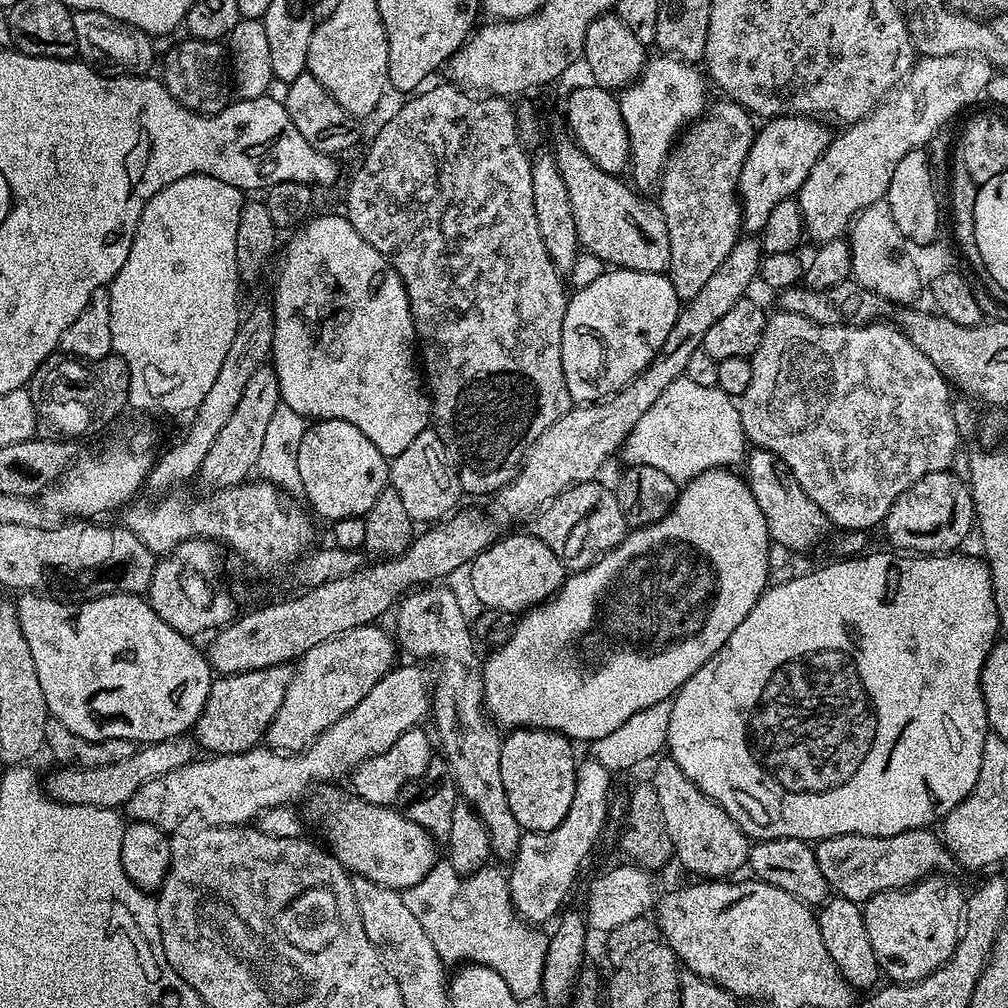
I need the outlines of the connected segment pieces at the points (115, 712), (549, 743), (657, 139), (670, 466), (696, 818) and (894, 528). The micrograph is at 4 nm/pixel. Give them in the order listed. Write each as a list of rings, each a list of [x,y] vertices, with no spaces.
[[[24,590],[14,600],[16,617],[22,626],[22,635],[26,637],[26,643],[30,645],[30,654],[34,658],[34,670],[38,670],[38,682],[42,685],[42,694],[46,694],[46,706],[51,719],[62,722],[66,730],[74,730],[78,738],[87,740],[109,740],[110,738],[122,738],[131,740],[137,745],[157,744],[163,740],[172,740],[175,736],[183,736],[189,730],[195,729],[198,718],[206,706],[206,698],[210,694],[210,686],[214,679],[212,665],[208,663],[208,657],[203,651],[195,648],[193,641],[180,632],[176,632],[140,594],[116,592],[113,596],[93,596],[81,599],[81,604],[67,604],[67,599],[57,598],[52,594],[45,594],[40,590]]]
[[[518,728],[509,731],[503,737],[500,745],[500,765],[502,766],[502,786],[506,786],[506,802],[510,802],[510,810],[514,814],[514,818],[518,822],[518,826],[524,832],[549,832],[554,830],[562,822],[562,818],[566,818],[566,810],[570,810],[570,802],[574,802],[574,786],[576,785],[576,765],[578,763],[578,755],[574,749],[573,741],[563,736],[561,732],[551,732],[548,728]]]
[[[656,54],[645,64],[644,73],[619,93],[622,118],[632,147],[630,180],[637,189],[655,189],[659,185],[664,161],[678,137],[689,122],[699,120],[706,111],[710,84],[705,73],[696,68],[699,67],[695,63],[676,56]]]
[[[687,378],[670,382],[662,398],[638,418],[622,445],[629,465],[645,464],[662,470],[677,482],[693,480],[711,468],[732,466],[746,452],[746,437],[737,401],[720,387],[700,386]]]
[[[670,758],[659,761],[656,773],[650,776],[650,782],[658,794],[658,806],[662,806],[662,818],[666,818],[666,834],[670,834],[670,842],[675,859],[680,859],[684,868],[692,872],[705,872],[708,878],[728,878],[740,867],[748,863],[750,837],[702,791]]]
[[[952,470],[926,474],[910,490],[897,498],[894,506],[884,518],[882,531],[888,535],[888,540],[893,549],[903,550],[908,554],[952,554],[957,551],[956,548],[968,535],[974,532],[974,509],[972,506],[971,487],[963,479],[960,480],[952,473]]]

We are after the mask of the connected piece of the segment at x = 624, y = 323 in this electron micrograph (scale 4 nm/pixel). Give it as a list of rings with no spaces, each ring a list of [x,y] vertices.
[[[612,268],[604,271],[600,278],[590,283],[590,286],[575,289],[571,293],[568,309],[562,322],[562,374],[566,378],[566,390],[570,394],[572,401],[577,405],[581,405],[595,404],[598,400],[606,400],[616,392],[621,392],[635,376],[642,374],[642,370],[646,370],[646,366],[651,360],[655,360],[656,355],[662,350],[662,344],[666,342],[666,334],[670,334],[670,330],[676,321],[676,315],[680,313],[681,307],[682,301],[676,297],[676,291],[671,279],[659,272],[639,272],[629,268]]]

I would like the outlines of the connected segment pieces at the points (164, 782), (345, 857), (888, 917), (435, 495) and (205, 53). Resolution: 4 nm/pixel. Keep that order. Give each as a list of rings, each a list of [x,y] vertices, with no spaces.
[[[408,662],[412,664],[404,664],[399,668],[399,666],[393,667],[391,670],[385,672],[383,678],[379,680],[374,686],[374,690],[370,690],[370,694],[366,694],[366,698],[362,698],[362,702],[358,702],[358,706],[354,706],[354,710],[350,710],[350,714],[346,714],[342,718],[338,718],[338,722],[334,722],[332,728],[327,728],[323,734],[318,737],[318,739],[310,745],[310,747],[305,748],[303,752],[299,754],[281,754],[267,746],[257,746],[249,750],[249,752],[239,752],[238,754],[230,754],[229,756],[217,756],[215,754],[209,755],[208,760],[203,760],[203,758],[197,758],[192,761],[192,763],[182,766],[178,770],[170,770],[170,774],[162,774],[158,778],[150,778],[150,782],[146,782],[139,788],[136,793],[128,800],[126,805],[126,812],[129,817],[132,815],[131,819],[133,821],[139,822],[141,824],[153,824],[158,826],[161,830],[166,833],[173,833],[177,830],[183,829],[184,824],[187,822],[191,816],[197,816],[200,822],[203,822],[208,826],[244,826],[249,822],[255,821],[256,817],[260,813],[265,812],[268,808],[283,808],[285,806],[291,805],[292,799],[296,796],[296,791],[299,788],[304,788],[308,784],[308,780],[328,780],[324,782],[340,782],[344,775],[351,773],[354,769],[358,768],[364,760],[371,758],[373,756],[378,756],[384,751],[386,751],[390,746],[394,746],[394,742],[402,734],[406,734],[411,728],[423,725],[425,722],[424,715],[429,715],[430,712],[430,680],[424,677],[424,672],[419,663]]]
[[[336,786],[325,788],[328,789],[316,800],[316,816],[328,820],[328,829],[324,832],[327,847],[352,876],[361,876],[378,886],[403,890],[430,874],[438,863],[438,844],[418,822],[410,822],[410,818],[395,807],[371,804],[351,791],[339,792]]]
[[[929,878],[907,890],[879,892],[865,900],[862,911],[866,934],[870,934],[870,946],[874,946],[881,973],[897,984],[913,984],[914,981],[924,980],[930,973],[938,971],[956,952],[965,903],[965,893],[960,893],[958,885],[947,884],[944,878]]]
[[[434,430],[418,434],[418,438],[414,438],[414,442],[402,450],[402,454],[391,457],[388,479],[398,498],[402,498],[406,514],[414,522],[439,522],[461,503],[462,489],[456,462]]]
[[[194,40],[173,43],[172,48],[162,56],[164,76],[162,83],[182,106],[202,116],[213,116],[233,103],[233,80],[230,71],[229,53],[223,43],[214,40]]]

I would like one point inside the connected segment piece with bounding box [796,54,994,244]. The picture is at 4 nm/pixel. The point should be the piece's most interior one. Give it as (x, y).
(854, 172)

